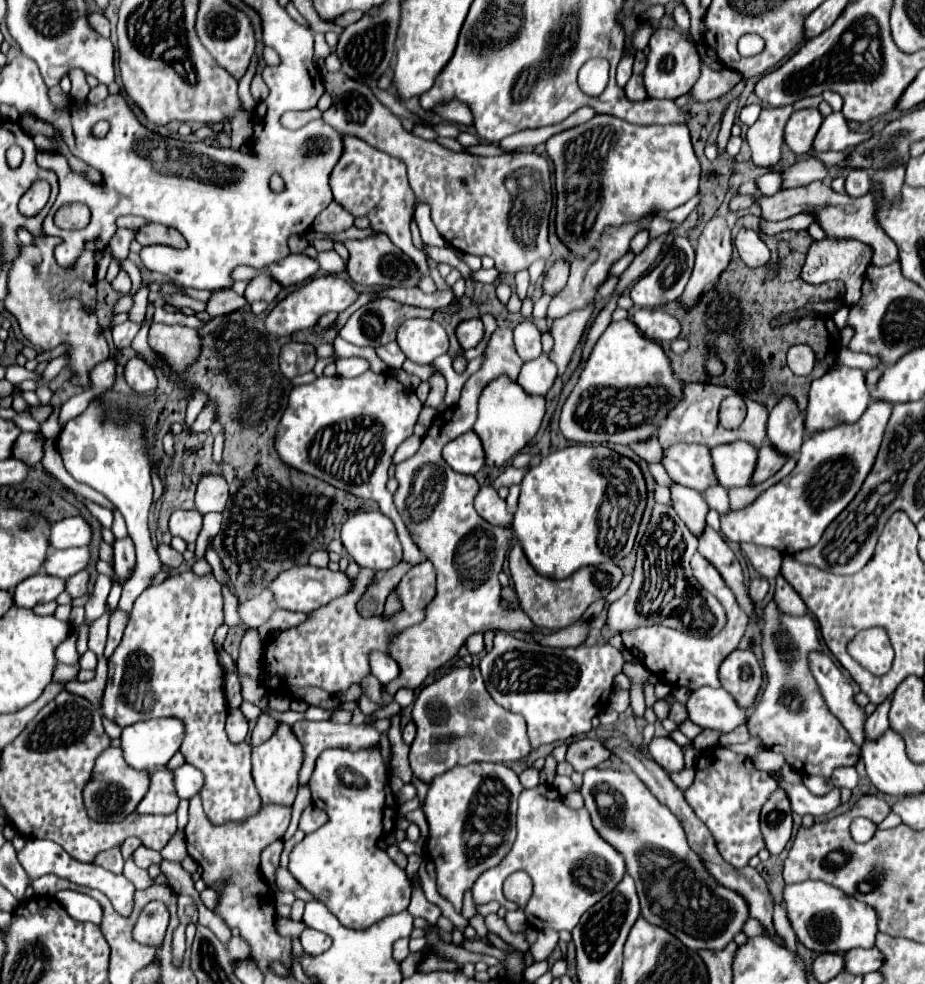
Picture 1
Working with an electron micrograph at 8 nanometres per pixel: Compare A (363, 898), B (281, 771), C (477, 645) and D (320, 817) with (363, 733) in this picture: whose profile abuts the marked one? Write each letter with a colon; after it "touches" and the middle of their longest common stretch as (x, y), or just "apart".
A: touches (337, 747)
B: touches (303, 752)
C: apart
D: apart

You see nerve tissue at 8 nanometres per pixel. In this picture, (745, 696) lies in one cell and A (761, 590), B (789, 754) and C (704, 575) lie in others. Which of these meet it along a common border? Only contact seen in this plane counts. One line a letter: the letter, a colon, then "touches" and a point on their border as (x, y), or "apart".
A: apart
B: touches (760, 685)
C: touches (720, 663)

